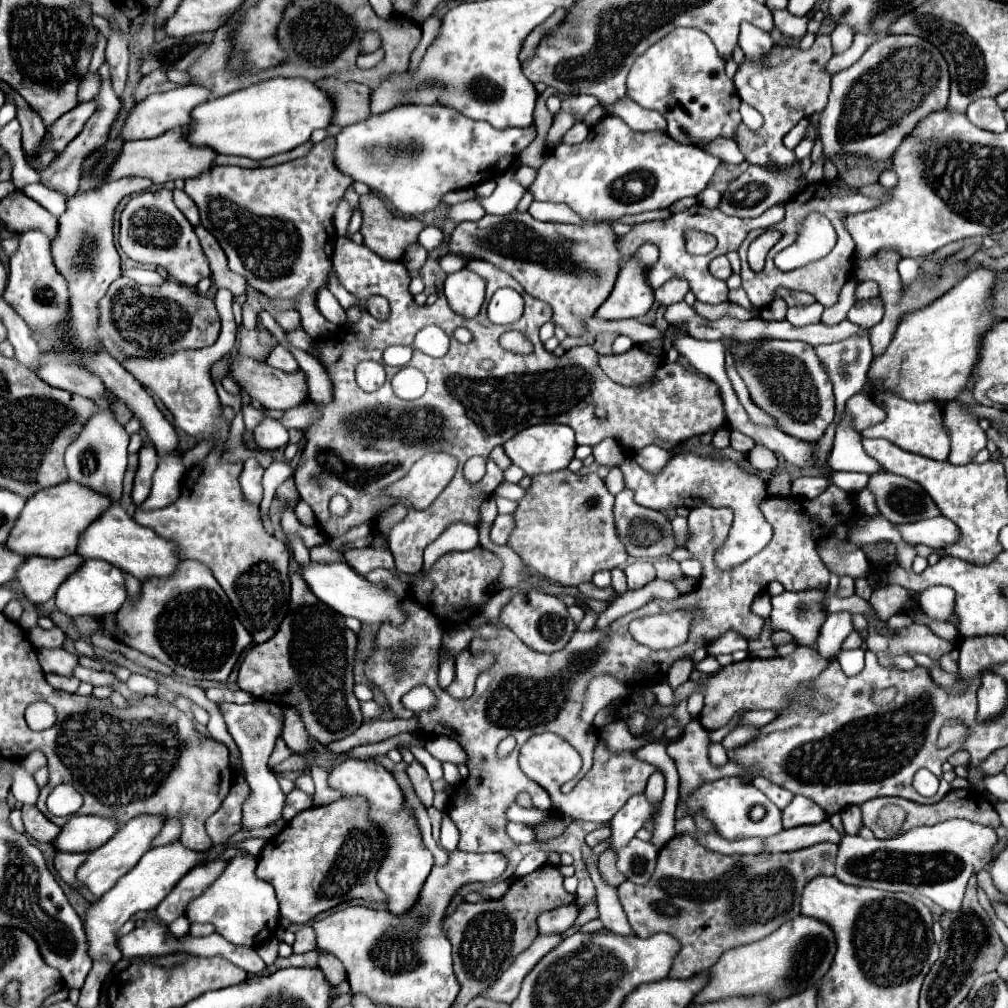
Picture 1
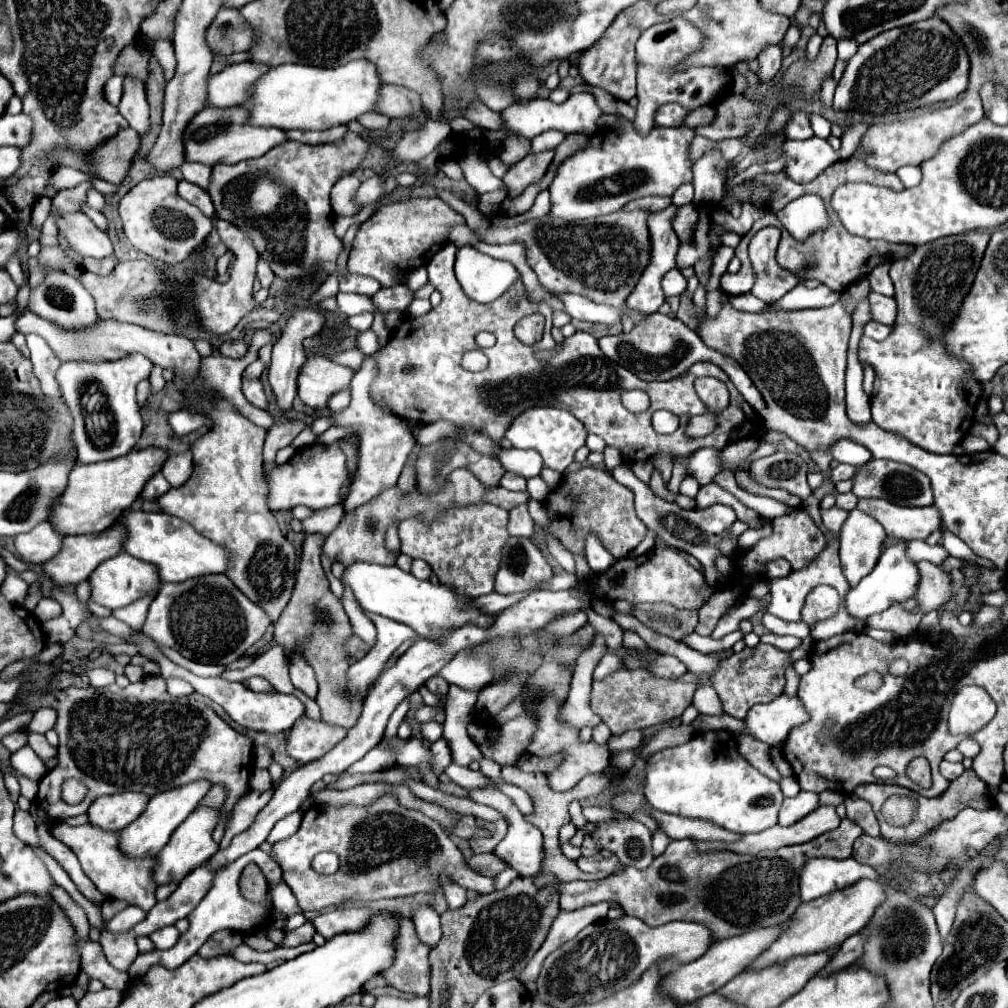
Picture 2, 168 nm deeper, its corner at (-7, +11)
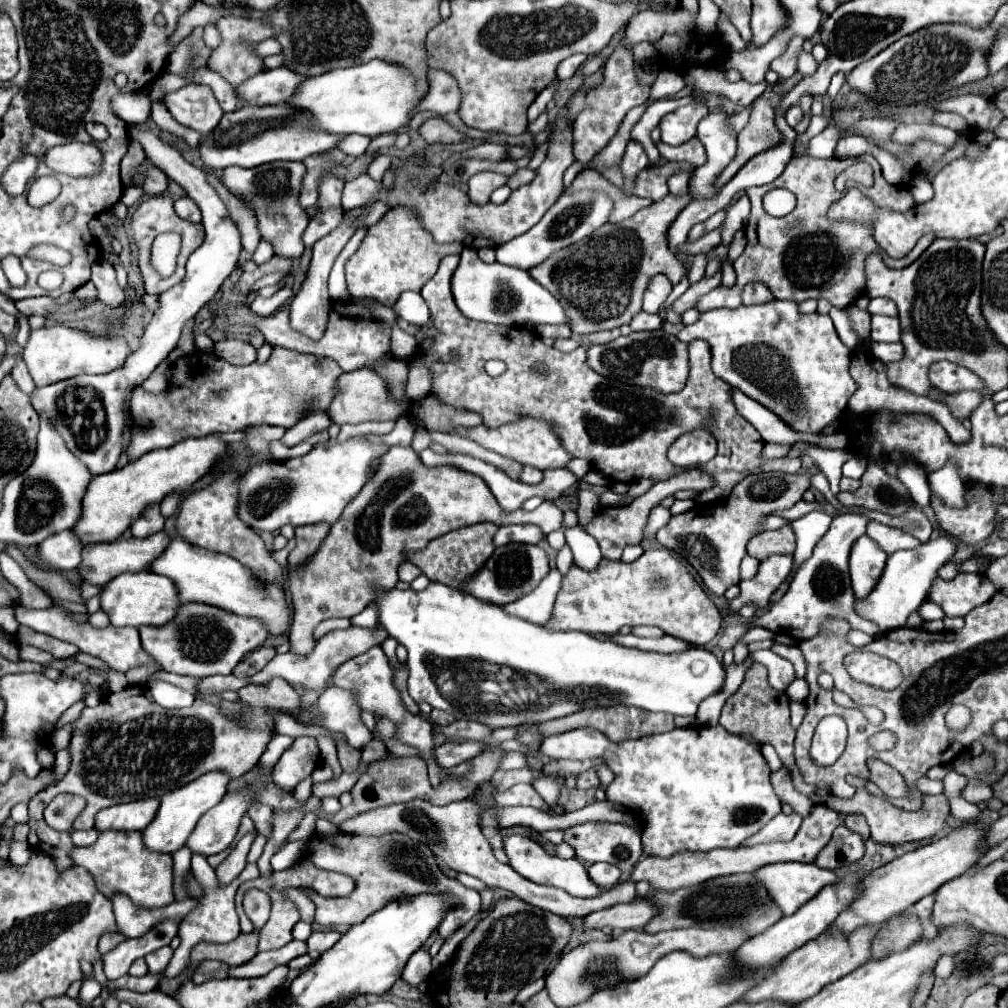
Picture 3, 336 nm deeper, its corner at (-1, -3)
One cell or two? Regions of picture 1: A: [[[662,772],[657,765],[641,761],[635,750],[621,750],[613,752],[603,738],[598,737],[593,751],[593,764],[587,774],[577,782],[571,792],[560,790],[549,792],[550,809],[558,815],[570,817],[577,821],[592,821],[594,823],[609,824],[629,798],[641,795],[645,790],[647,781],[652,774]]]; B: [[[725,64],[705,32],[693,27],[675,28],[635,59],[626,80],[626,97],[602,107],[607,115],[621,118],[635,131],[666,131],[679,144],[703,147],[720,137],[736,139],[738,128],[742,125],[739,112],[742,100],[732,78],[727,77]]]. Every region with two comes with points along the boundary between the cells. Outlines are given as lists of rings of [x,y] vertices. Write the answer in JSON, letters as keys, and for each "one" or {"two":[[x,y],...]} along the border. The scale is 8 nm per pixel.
{"A":"one","B":{"two":[[626,97],[630,97],[643,107],[658,111],[665,121],[666,130]]}}

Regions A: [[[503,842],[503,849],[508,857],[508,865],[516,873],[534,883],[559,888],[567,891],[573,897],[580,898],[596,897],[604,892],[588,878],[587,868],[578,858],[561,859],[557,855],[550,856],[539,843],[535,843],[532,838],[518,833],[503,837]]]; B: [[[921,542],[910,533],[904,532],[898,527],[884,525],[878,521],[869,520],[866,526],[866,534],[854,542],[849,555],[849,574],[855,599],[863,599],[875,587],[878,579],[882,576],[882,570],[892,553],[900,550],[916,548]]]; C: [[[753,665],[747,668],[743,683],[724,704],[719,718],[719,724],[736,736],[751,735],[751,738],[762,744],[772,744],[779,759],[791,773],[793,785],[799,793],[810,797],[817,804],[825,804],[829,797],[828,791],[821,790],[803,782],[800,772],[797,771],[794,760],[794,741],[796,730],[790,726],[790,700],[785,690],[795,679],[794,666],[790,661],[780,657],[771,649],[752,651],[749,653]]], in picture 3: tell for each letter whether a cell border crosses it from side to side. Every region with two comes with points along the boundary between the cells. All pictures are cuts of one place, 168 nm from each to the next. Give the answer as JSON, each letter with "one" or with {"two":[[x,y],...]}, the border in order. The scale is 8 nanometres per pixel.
{"A":"one","B":{"two":[[866,533],[877,544],[888,556]]},"C":{"two":[[753,662],[759,662],[764,667],[767,671],[767,681],[771,686],[784,691]]}}

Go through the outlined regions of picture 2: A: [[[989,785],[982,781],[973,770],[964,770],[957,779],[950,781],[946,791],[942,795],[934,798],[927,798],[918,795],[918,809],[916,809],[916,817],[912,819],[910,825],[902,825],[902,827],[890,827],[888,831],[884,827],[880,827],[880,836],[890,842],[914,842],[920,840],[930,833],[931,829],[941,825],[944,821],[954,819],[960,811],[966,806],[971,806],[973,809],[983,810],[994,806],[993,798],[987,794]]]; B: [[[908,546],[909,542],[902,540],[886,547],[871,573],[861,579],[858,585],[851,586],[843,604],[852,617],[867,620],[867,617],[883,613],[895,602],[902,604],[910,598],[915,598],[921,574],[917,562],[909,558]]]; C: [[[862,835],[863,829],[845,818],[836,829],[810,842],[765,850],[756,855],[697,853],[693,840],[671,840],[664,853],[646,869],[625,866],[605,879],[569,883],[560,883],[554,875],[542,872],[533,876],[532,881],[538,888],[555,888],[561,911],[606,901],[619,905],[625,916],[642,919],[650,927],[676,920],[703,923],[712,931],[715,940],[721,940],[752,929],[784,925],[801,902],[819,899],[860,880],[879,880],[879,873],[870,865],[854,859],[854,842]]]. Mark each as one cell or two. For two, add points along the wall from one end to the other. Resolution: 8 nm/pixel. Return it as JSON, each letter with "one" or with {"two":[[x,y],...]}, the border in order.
{"A":"one","B":"one","C":{"two":[[852,856],[808,857],[798,873],[801,901]]}}

